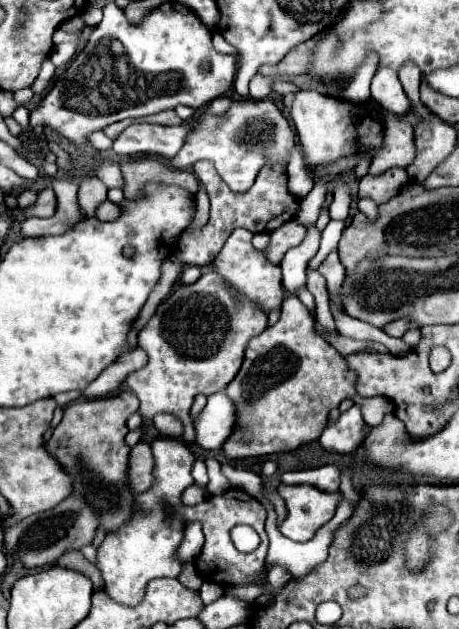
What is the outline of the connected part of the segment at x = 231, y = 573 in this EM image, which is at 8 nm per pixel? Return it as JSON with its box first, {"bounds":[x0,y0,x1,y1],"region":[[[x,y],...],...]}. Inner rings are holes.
{"bounds":[164,490,268,586],"region":[[[232,490],[232,492],[224,492],[220,496],[208,496],[204,502],[200,502],[196,506],[168,506],[168,504],[164,504],[164,514],[166,514],[166,520],[178,518],[184,524],[190,524],[190,522],[202,524],[202,532],[206,536],[206,542],[196,558],[196,568],[208,582],[224,584],[224,586],[248,586],[248,584],[262,586],[262,584],[266,584],[266,576],[264,576],[266,552],[268,552],[268,536],[264,532],[266,508],[256,498],[252,498],[246,492]],[[238,524],[252,526],[262,540],[260,546],[250,554],[238,552],[230,540],[230,528],[234,528]]]}

